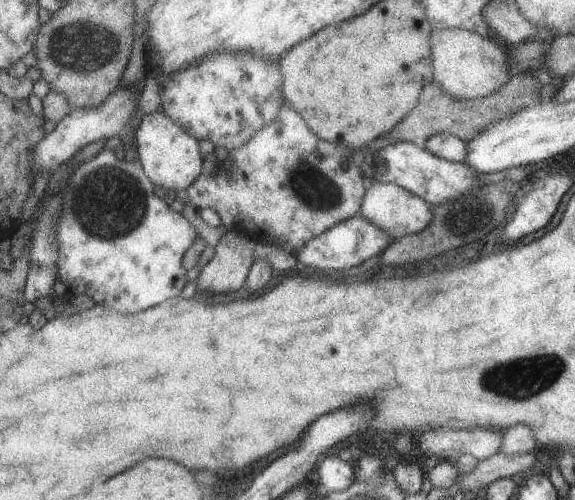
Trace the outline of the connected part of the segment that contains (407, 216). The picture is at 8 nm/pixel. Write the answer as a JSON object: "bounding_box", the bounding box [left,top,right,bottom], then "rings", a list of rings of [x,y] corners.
{"bounding_box":[360,183,432,238],"rings":[[[376,183],[365,191],[360,205],[360,215],[375,227],[386,231],[392,238],[402,238],[410,233],[417,233],[428,228],[432,213],[431,205],[423,198],[394,183]]]}

